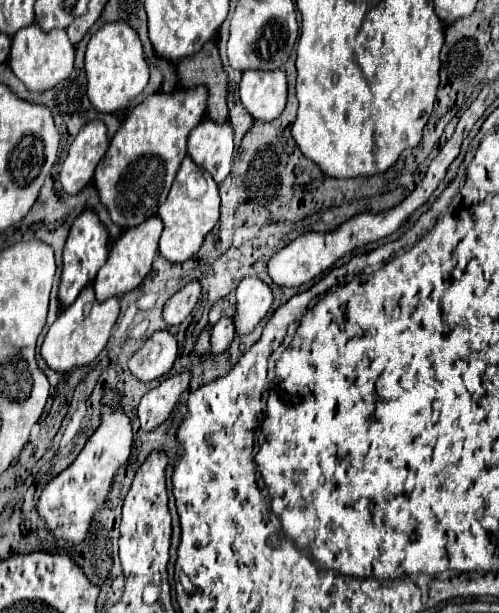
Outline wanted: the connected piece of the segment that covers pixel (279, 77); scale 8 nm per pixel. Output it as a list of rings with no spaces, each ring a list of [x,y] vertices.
[[[281,69],[245,71],[239,85],[239,99],[257,121],[275,121],[287,101],[287,79]]]

